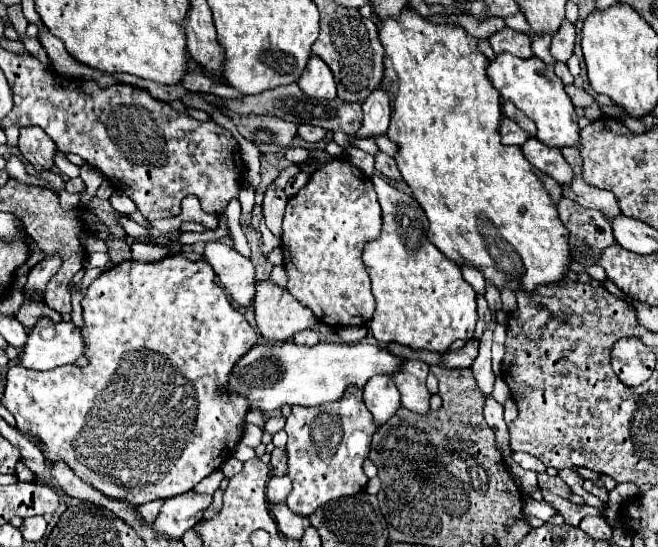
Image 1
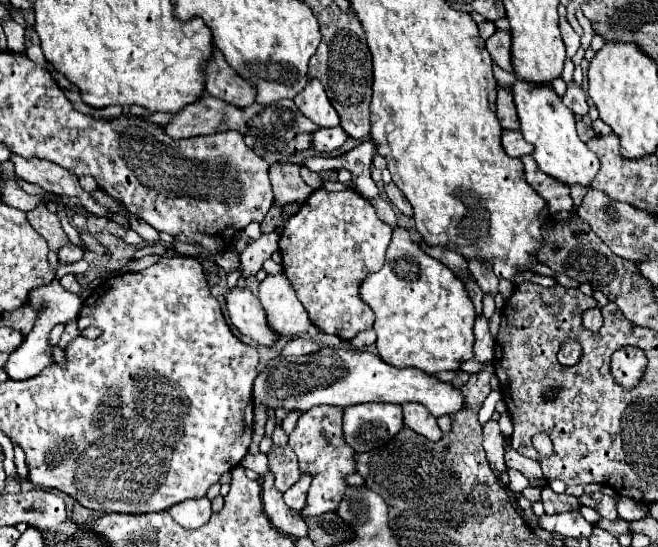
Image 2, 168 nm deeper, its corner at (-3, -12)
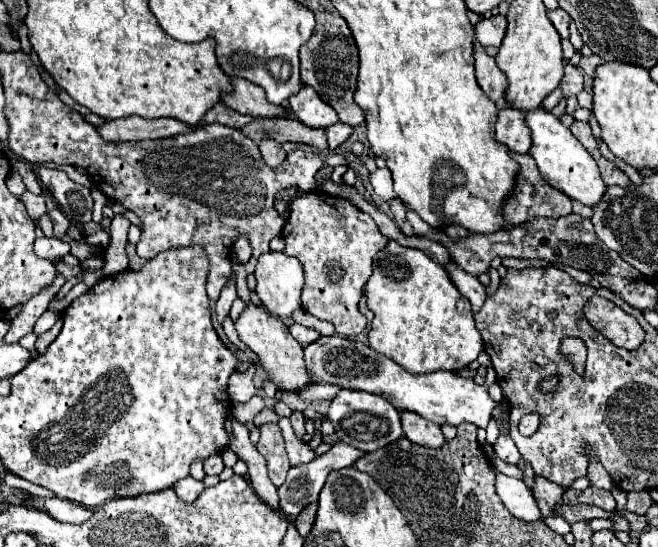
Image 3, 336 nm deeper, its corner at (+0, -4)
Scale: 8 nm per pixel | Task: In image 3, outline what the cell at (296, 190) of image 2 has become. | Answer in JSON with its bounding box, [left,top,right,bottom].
[259,140,287,170]

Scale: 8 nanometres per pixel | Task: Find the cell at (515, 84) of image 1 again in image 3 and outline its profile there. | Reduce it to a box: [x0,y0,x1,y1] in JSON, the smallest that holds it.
[525,106,607,206]

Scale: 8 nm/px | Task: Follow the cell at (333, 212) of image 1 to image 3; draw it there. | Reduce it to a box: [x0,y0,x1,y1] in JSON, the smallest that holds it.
[281,190,389,338]

